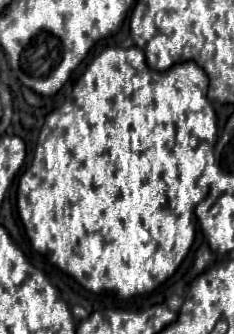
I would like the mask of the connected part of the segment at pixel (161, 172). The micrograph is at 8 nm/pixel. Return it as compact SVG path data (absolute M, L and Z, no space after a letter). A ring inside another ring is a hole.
M106 47L102 53L98 53L84 69L84 73L78 77L72 97L52 111L38 133L34 159L30 167L22 173L18 181L18 213L24 223L26 235L32 241L32 247L44 255L50 263L54 263L64 273L72 275L78 283L82 283L86 289L98 293L98 291L116 291L120 297L134 297L142 293L150 293L158 285L162 285L182 263L186 257L194 233L196 233L196 215L194 207L200 199L208 195L208 187L214 183L218 175L218 165L214 161L214 141L216 141L216 115L214 109L206 97L208 91L208 77L206 73L192 61L188 63L176 63L168 71L154 71L146 65L144 55L138 47L122 49L122 47Z

